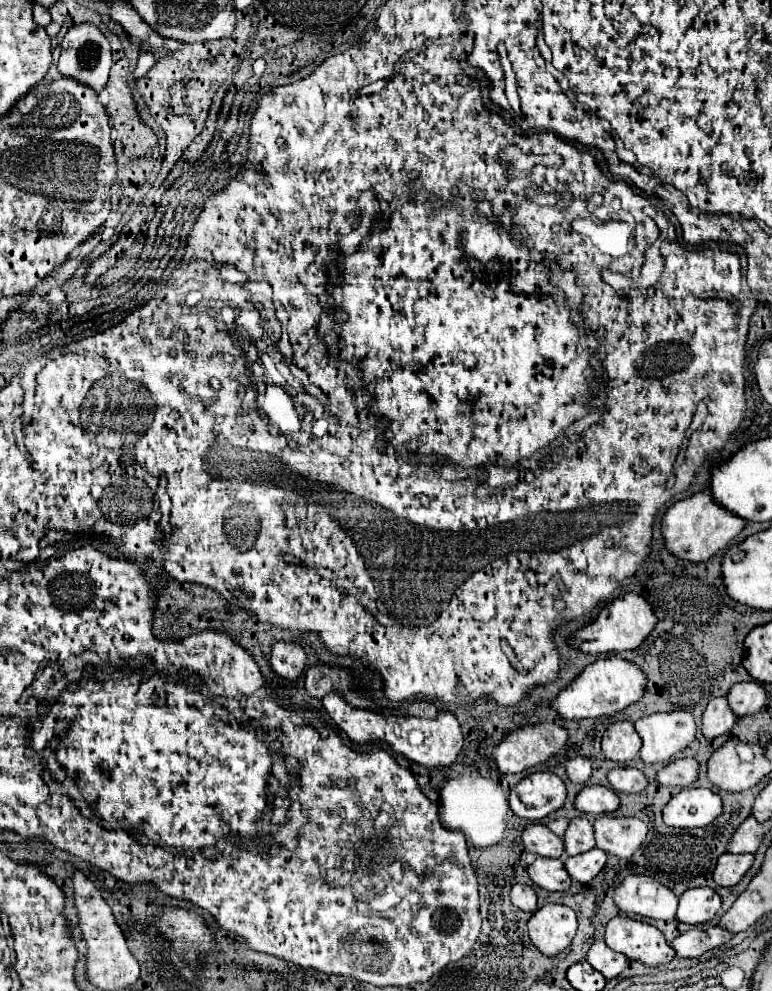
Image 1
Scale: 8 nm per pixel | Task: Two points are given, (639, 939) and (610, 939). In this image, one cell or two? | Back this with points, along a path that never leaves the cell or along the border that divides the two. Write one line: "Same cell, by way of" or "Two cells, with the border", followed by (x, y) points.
Same cell, by way of (625, 941)

